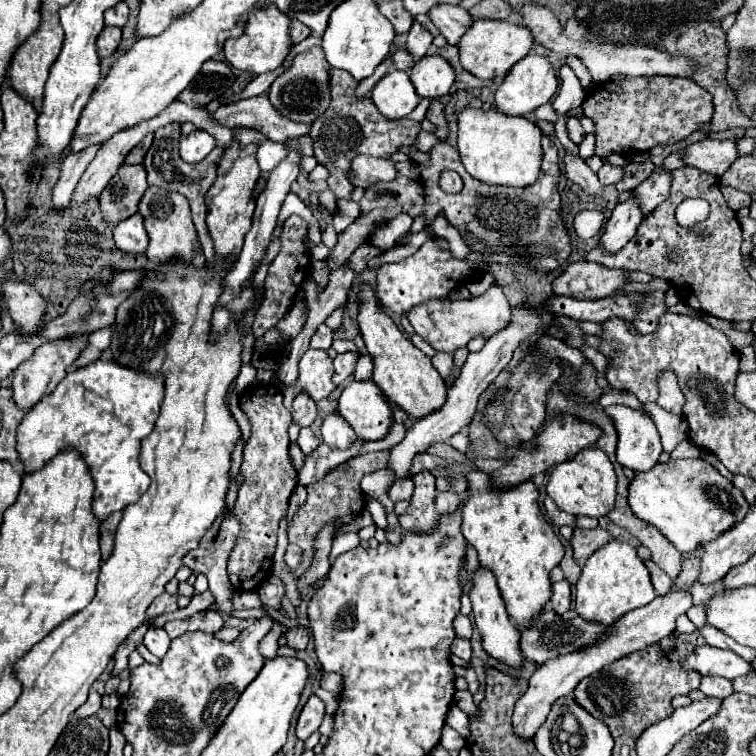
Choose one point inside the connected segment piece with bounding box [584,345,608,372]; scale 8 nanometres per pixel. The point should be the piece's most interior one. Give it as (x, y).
(599, 360)

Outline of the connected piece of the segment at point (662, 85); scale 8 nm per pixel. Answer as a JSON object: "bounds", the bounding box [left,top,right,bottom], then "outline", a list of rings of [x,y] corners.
{"bounds":[582,76,712,156],"outline":[[[638,76],[624,82],[596,84],[582,110],[596,126],[596,156],[646,152],[658,144],[674,144],[698,130],[698,124],[712,120],[712,94],[690,78]]]}

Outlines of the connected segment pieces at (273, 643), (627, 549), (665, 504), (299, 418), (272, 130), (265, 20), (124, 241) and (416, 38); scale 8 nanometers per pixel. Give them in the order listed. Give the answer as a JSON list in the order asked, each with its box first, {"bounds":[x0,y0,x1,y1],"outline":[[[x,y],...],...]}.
[{"bounds":[260,622,286,658],"outline":[[[274,622],[272,630],[262,638],[260,642],[260,652],[264,658],[274,658],[276,656],[276,650],[278,650],[278,636],[284,632],[286,628],[280,624],[280,622]]]},{"bounds":[576,540,656,626],"outline":[[[612,540],[610,544],[596,550],[586,564],[582,566],[580,580],[576,584],[576,612],[588,620],[598,622],[602,626],[616,622],[626,612],[640,608],[656,598],[656,590],[650,582],[650,574],[644,562],[638,558],[636,550],[626,544]]]},{"bounds":[628,458,750,554],"outline":[[[702,458],[668,460],[648,472],[636,472],[628,492],[632,512],[656,526],[682,554],[692,552],[702,542],[716,540],[722,532],[744,520],[750,510],[744,494]]]},{"bounds":[292,392,318,426],"outline":[[[300,392],[300,396],[296,396],[296,400],[294,400],[294,412],[292,412],[292,416],[294,416],[294,420],[300,426],[312,426],[312,422],[318,416],[316,402],[306,392]]]},{"bounds":[216,94,310,142],"outline":[[[260,94],[256,98],[246,98],[246,100],[242,98],[238,102],[222,106],[216,110],[216,116],[230,126],[244,124],[280,142],[286,142],[290,136],[294,138],[310,132],[308,124],[296,124],[292,120],[286,120],[286,116],[278,114],[272,108],[266,94]]]},{"bounds":[224,6,292,76],"outline":[[[272,6],[268,10],[262,10],[258,14],[252,14],[250,20],[248,20],[248,28],[246,28],[244,36],[226,40],[226,44],[224,44],[226,60],[234,68],[250,72],[254,76],[264,74],[264,72],[272,72],[278,66],[282,66],[282,62],[284,62],[284,58],[286,58],[286,54],[288,54],[288,50],[292,46],[290,30],[292,30],[292,18],[288,18],[276,6]]]},{"bounds":[114,214,148,252],"outline":[[[132,214],[128,220],[122,220],[114,226],[114,242],[122,252],[146,252],[148,234],[144,228],[144,218]]]},{"bounds":[406,22,432,62],"outline":[[[414,22],[414,26],[408,32],[408,40],[406,40],[406,50],[412,54],[414,62],[418,62],[420,58],[426,56],[430,44],[432,44],[432,34],[418,22]]]}]

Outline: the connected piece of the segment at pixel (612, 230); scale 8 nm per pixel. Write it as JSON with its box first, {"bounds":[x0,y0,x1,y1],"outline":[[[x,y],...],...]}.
{"bounds":[600,190,644,252],"outline":[[[632,190],[632,196],[614,208],[610,220],[606,222],[606,230],[600,238],[600,244],[604,244],[608,252],[620,250],[636,234],[636,228],[642,218],[644,214],[640,212],[640,208],[636,208],[636,194]]]}

